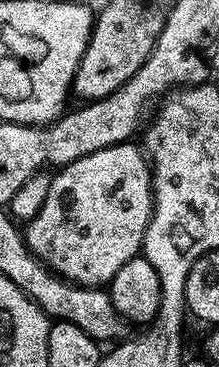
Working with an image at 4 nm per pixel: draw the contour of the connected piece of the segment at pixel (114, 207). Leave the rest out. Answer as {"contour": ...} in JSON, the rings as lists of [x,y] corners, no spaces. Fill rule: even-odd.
{"contour":[[[126,143],[103,147],[103,151],[95,151],[83,159],[75,159],[75,163],[60,166],[52,174],[51,191],[47,191],[39,215],[24,226],[23,236],[29,252],[66,281],[90,287],[108,286],[115,271],[142,252],[145,232],[153,214],[153,174],[148,156],[135,146]]]}

